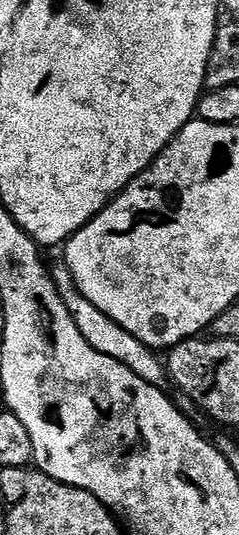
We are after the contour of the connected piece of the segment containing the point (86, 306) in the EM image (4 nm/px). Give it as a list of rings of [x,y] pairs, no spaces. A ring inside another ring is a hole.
[[[59,263],[56,269],[50,270],[50,274],[63,296],[65,307],[69,307],[69,315],[73,315],[73,323],[77,323],[77,331],[85,335],[85,343],[89,343],[93,351],[101,351],[101,355],[109,355],[109,359],[117,359],[117,363],[125,363],[129,371],[141,375],[141,379],[145,379],[145,383],[153,387],[163,389],[168,384],[169,378],[160,354],[145,343],[141,343],[141,339],[129,335],[125,327],[113,323],[113,319],[105,315],[105,311],[97,311],[97,307],[93,307],[93,303],[89,303],[89,299],[85,299],[85,295],[79,293],[79,288],[76,287],[73,275],[67,270],[66,264]]]

